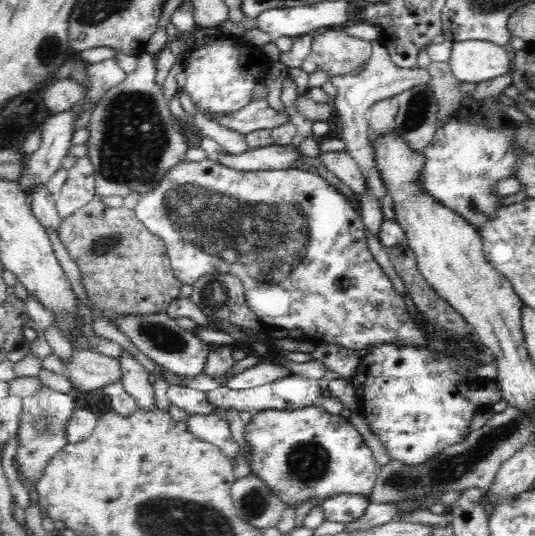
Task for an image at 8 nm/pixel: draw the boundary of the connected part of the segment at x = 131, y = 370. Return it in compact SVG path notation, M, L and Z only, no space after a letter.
M123 348L118 360L122 371L121 383L125 386L126 392L135 398L137 408L156 409L154 389L150 382L147 382L148 373L144 366Z

